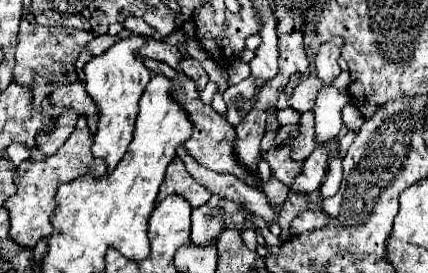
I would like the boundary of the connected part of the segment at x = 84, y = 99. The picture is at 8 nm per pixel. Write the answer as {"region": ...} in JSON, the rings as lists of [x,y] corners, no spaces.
{"region":[[[78,80],[78,82],[70,82],[70,84],[60,84],[50,94],[50,102],[58,104],[58,106],[74,108],[78,114],[84,114],[88,118],[88,128],[92,128],[92,134],[96,132],[100,108],[96,106],[96,102],[84,90],[84,82]]]}

